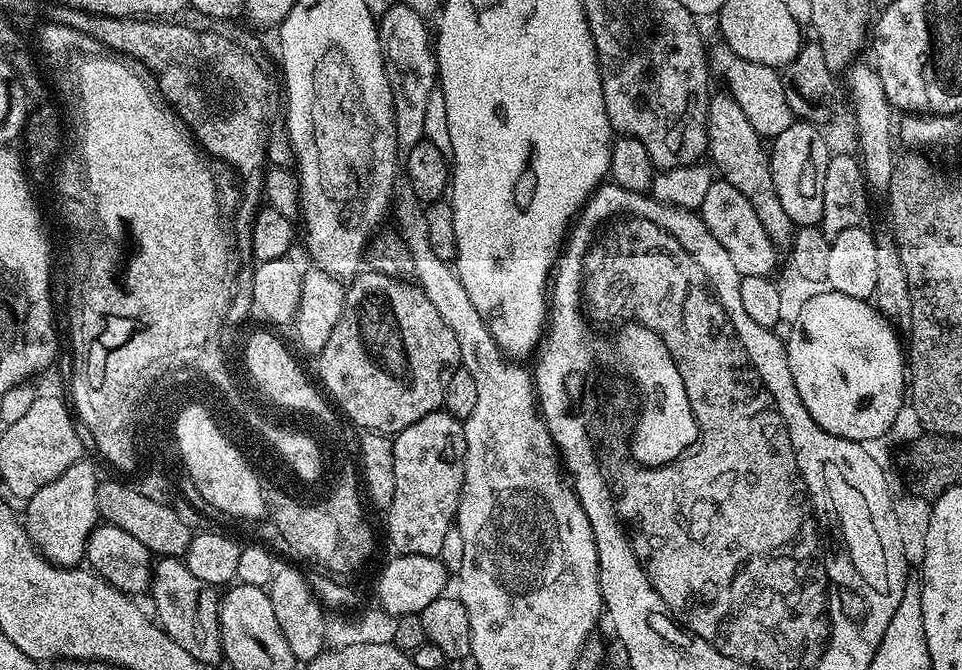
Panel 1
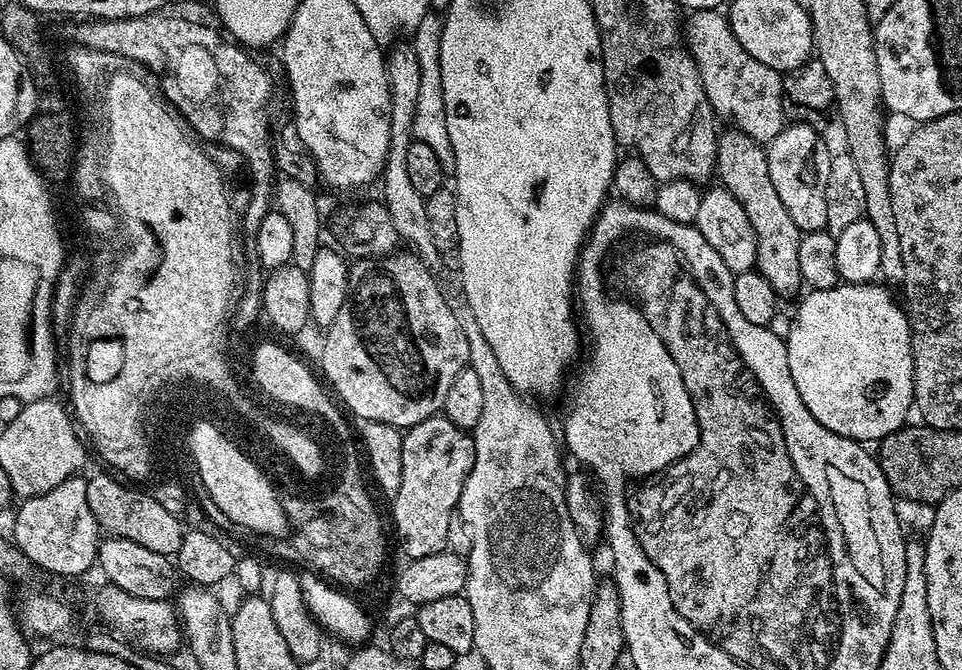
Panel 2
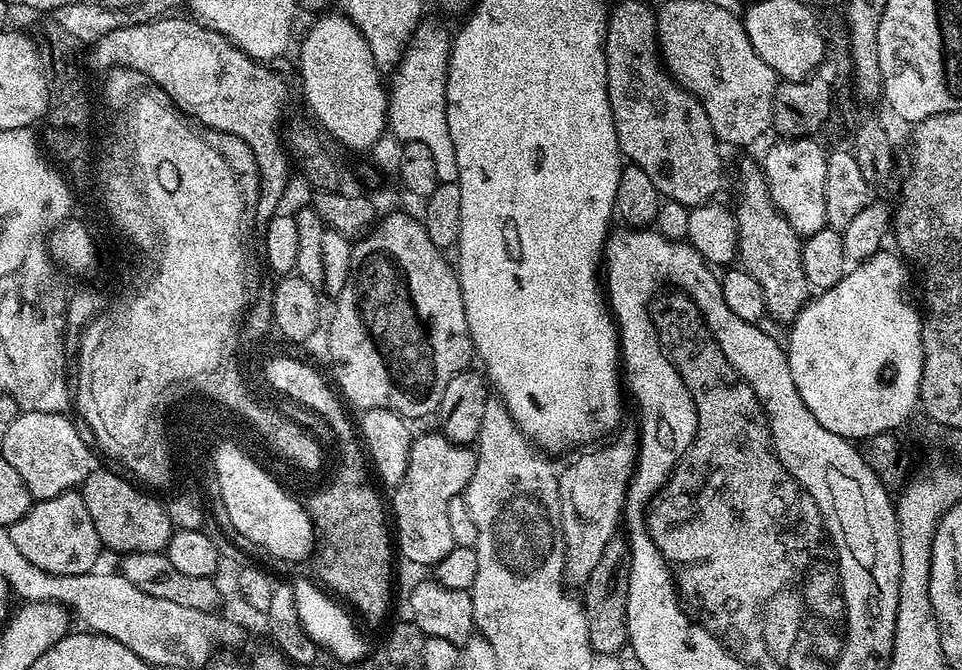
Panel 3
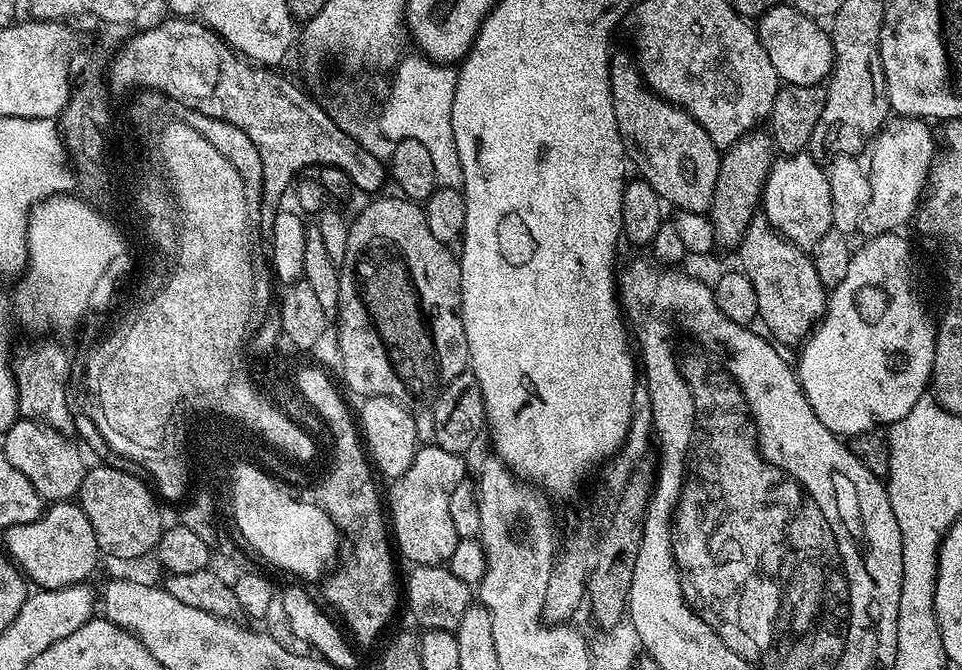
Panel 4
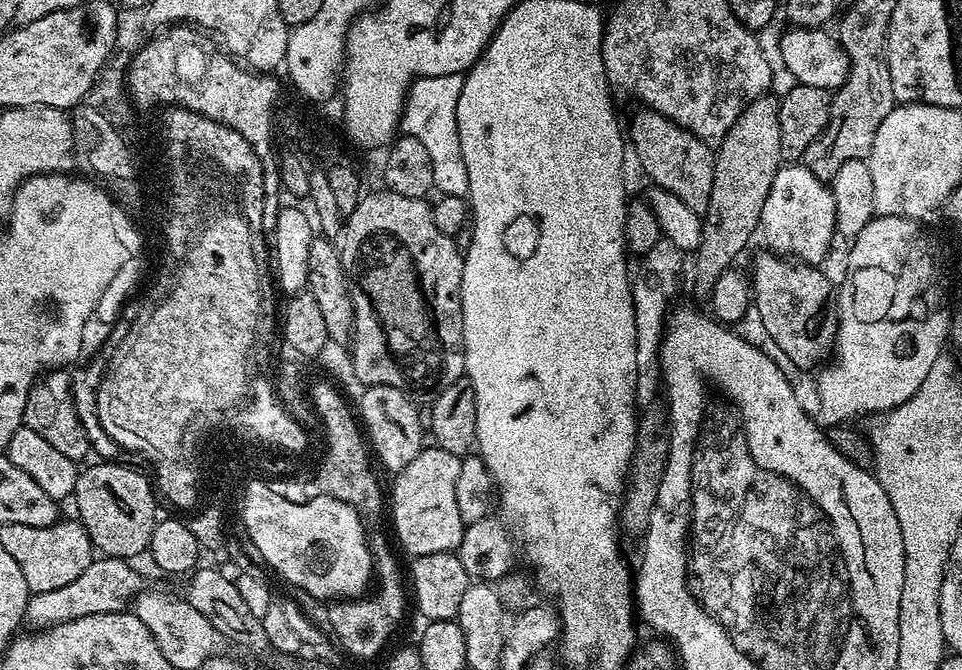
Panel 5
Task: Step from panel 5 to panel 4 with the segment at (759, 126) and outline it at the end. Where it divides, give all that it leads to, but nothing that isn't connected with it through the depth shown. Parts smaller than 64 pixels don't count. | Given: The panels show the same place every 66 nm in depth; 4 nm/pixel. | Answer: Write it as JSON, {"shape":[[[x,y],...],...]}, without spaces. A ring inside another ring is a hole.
{"shape":[[[753,130],[736,144],[726,149],[720,158],[720,173],[714,186],[714,198],[710,209],[712,229],[717,245],[739,245],[746,234],[746,226],[758,214],[764,195],[764,183],[772,169],[774,145],[767,131]]]}

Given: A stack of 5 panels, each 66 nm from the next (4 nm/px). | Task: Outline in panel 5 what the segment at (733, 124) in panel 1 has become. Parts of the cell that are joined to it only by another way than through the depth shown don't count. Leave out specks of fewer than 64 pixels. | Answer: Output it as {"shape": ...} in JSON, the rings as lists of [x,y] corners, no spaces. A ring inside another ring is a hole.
{"shape":[[[761,250],[750,271],[750,291],[754,306],[766,328],[769,341],[796,368],[819,365],[824,352],[831,353],[836,343],[837,309],[834,307],[834,285],[826,282],[826,274],[815,264],[801,264],[799,260],[777,256],[776,253]]]}

